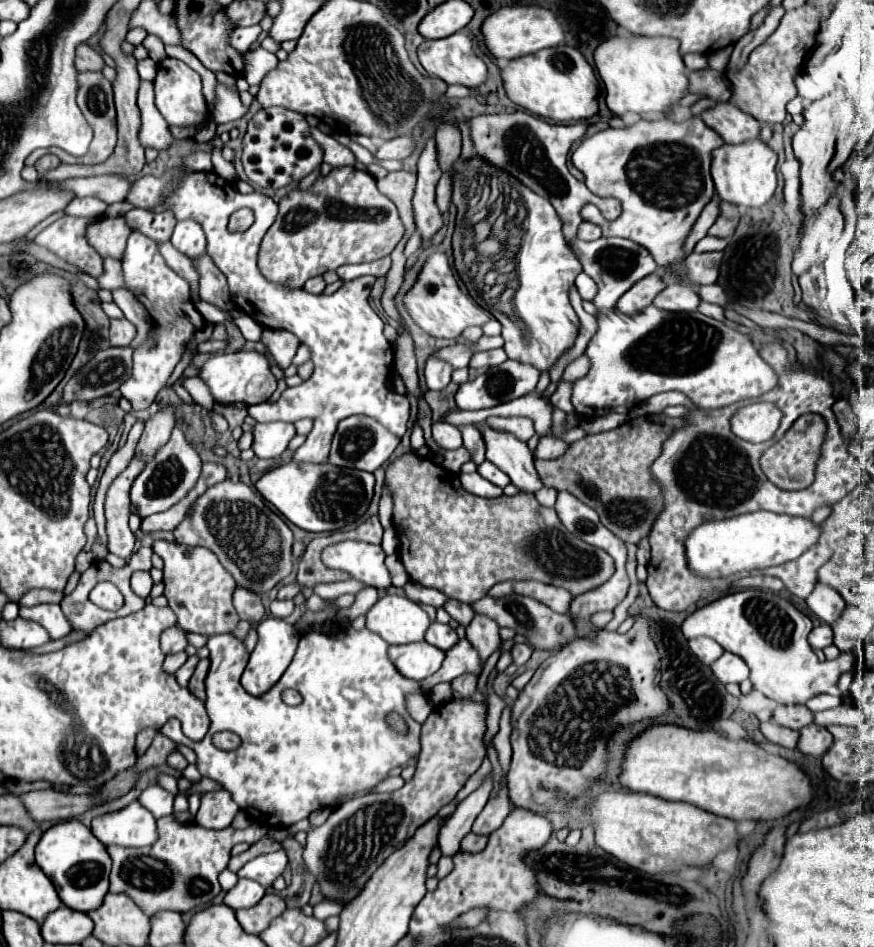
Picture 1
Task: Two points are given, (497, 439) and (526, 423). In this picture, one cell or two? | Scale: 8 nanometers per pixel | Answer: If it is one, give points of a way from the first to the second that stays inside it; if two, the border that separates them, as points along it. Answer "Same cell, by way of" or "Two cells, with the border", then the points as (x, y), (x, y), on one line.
Two cells, with the border (486, 424), (498, 430), (505, 430), (511, 432), (512, 434), (514, 434), (514, 436), (517, 436), (520, 440), (522, 440), (522, 442), (527, 442)

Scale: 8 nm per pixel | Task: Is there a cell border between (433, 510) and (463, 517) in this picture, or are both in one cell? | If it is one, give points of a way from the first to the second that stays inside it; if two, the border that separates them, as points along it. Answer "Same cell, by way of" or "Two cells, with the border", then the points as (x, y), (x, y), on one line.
Same cell, by way of (444, 512)

